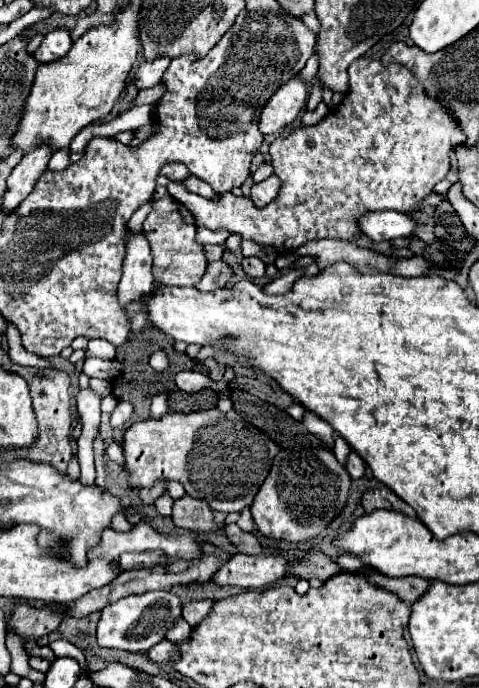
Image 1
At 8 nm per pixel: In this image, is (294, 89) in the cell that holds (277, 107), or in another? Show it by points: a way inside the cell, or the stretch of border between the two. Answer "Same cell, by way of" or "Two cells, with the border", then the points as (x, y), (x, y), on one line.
Same cell, by way of (287, 100)

